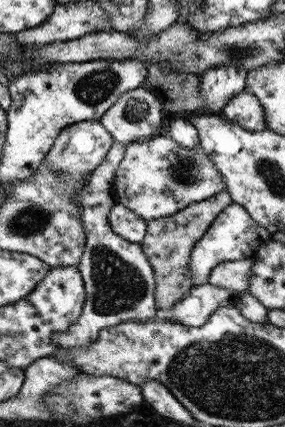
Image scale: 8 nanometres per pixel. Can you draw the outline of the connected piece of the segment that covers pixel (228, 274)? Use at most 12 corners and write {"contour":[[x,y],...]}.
{"contour":[[254,260],[221,263],[208,283],[242,294]]}

